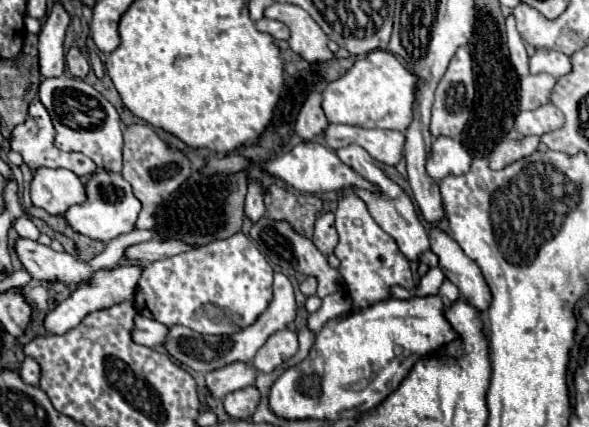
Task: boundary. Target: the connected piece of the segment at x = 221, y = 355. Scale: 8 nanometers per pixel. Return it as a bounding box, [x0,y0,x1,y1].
[162,273,296,373]

